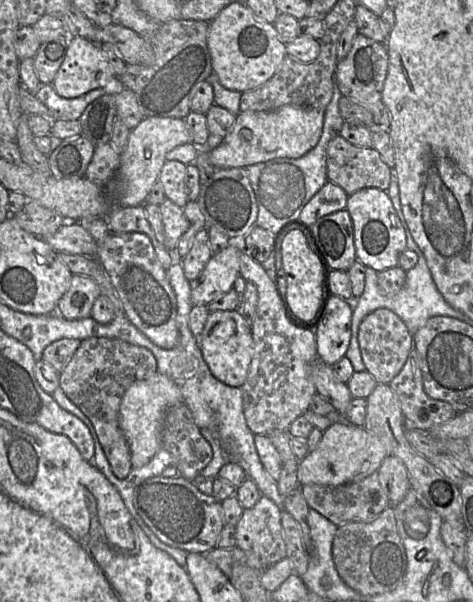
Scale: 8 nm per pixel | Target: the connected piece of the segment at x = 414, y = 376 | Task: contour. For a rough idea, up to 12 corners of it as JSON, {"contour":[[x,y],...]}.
{"contour":[[414,348],[388,384],[404,427],[428,431],[457,412],[424,391]]}

